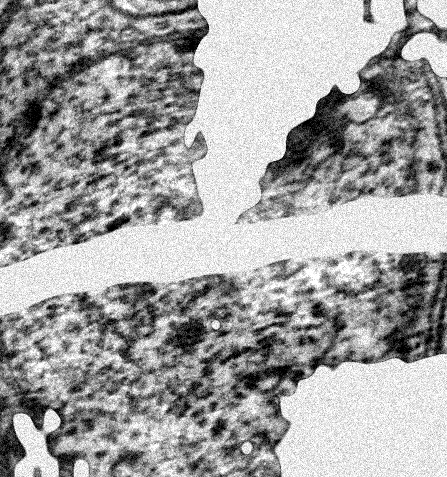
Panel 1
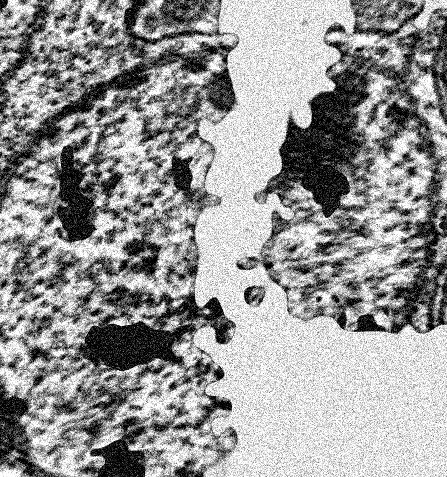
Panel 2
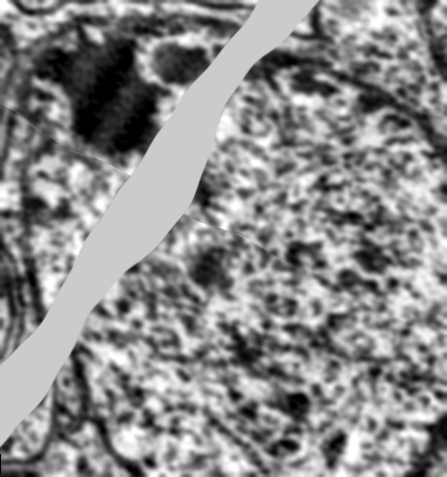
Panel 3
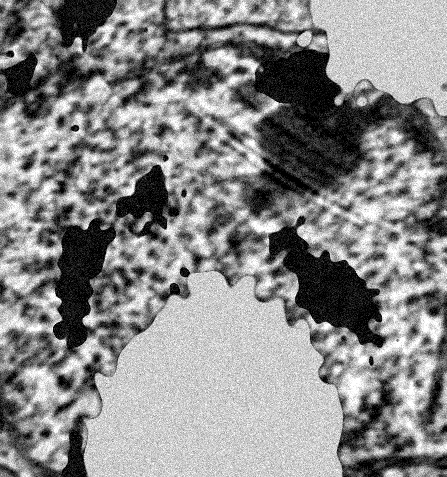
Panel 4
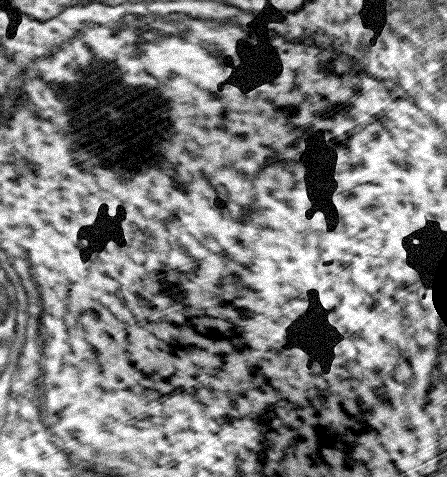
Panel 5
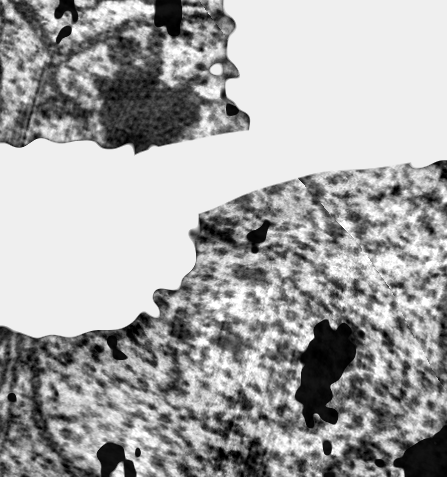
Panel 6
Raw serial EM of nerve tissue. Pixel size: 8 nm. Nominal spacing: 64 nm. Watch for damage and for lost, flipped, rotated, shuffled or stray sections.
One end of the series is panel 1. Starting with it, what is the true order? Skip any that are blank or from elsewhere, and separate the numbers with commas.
1, 2, 3, 4, 5, 6

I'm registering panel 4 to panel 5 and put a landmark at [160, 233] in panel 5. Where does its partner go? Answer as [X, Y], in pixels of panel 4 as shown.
[235, 226]

